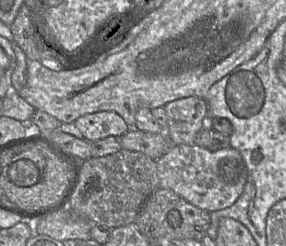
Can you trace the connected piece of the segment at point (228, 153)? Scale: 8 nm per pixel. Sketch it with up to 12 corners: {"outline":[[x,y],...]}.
{"outline":[[171,145],[159,188],[214,212],[242,194],[247,168],[231,146]]}

